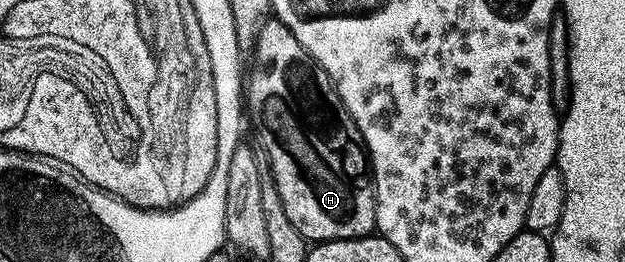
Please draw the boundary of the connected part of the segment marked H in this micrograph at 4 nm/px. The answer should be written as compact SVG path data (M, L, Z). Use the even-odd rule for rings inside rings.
M271 18L260 31L252 52L254 68L248 71L248 119L258 130L260 146L271 159L271 169L284 210L292 225L314 245L337 243L339 239L369 239L377 232L378 218L374 180L366 142L334 83L324 73L304 45L296 41L292 29Z

